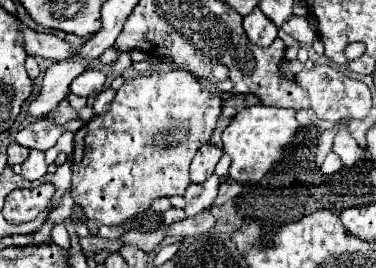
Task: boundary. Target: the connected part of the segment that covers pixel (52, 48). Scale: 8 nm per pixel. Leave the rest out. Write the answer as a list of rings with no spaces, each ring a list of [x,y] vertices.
[[[22,24],[22,36],[26,40],[26,52],[32,56],[40,56],[40,58],[50,58],[50,60],[66,60],[66,58],[74,58],[74,50],[70,48],[68,42],[60,40],[54,34],[40,34],[30,30],[28,26]]]

